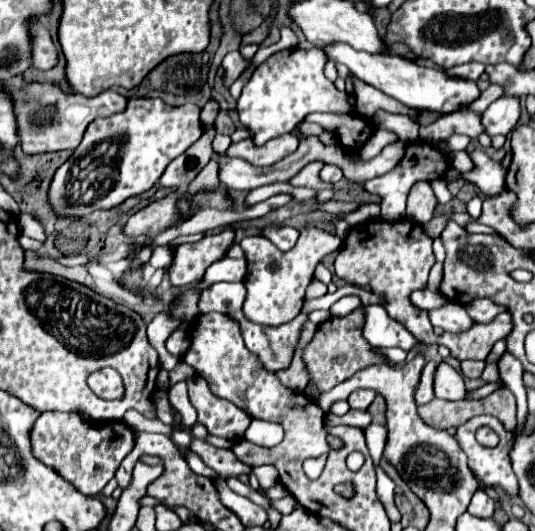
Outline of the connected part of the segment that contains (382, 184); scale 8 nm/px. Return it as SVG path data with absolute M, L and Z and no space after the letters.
M409 143L405 147L403 159L399 161L399 165L395 169L391 169L389 173L385 173L379 179L365 181L363 185L365 185L367 191L381 195L381 211L383 211L383 217L387 217L387 221L397 221L397 219L405 217L405 205L407 205L407 197L409 197L409 191L411 191L413 183L415 181L433 181L433 179L439 179L439 177L445 175L447 167L449 167L447 157L441 155L429 143L415 143L415 145Z

